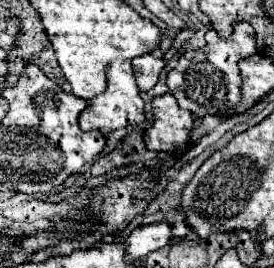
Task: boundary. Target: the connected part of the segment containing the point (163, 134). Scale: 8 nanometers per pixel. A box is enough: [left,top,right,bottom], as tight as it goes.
[144,93,194,151]

